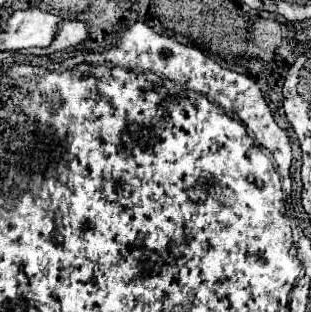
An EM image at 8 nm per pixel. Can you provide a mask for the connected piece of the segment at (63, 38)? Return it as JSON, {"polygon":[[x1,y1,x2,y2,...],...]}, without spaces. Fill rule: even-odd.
{"polygon":[[74,19,74,21,66,21,64,25,60,25,54,43,48,49,32,49,32,51,24,49,20,53,22,55,28,55,28,53,32,53,32,55,48,55,48,53,54,53,54,51,64,51,64,49,74,47,78,43,84,43,88,39,90,39,90,27,86,23],[82,25,84,25,84,33,82,33]]}

